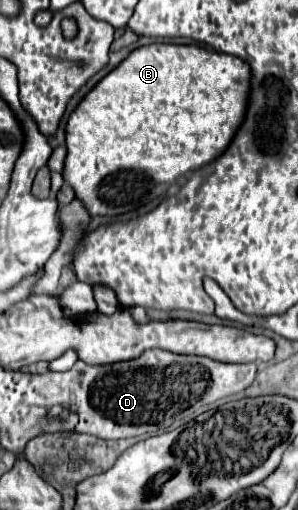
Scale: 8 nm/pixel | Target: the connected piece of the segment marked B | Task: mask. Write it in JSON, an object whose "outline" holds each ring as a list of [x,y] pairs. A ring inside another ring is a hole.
{"outline":[[[149,44],[133,50],[113,72],[109,72],[71,112],[65,134],[67,134],[67,160],[63,178],[73,186],[77,198],[85,204],[87,212],[91,216],[121,216],[131,210],[137,210],[161,196],[177,182],[177,178],[187,176],[203,166],[207,162],[213,162],[219,158],[219,154],[231,144],[231,138],[235,138],[235,130],[239,130],[239,122],[243,122],[243,114],[247,112],[247,94],[251,92],[251,68],[237,56],[223,54],[200,46],[198,44]]]}

